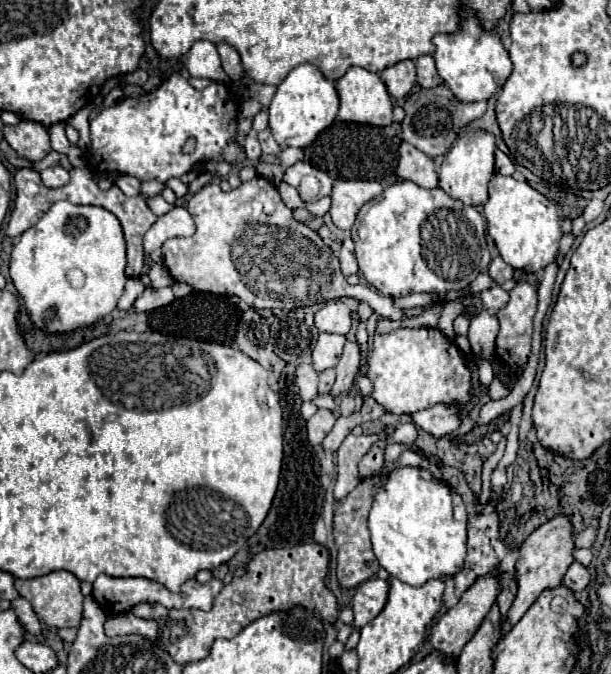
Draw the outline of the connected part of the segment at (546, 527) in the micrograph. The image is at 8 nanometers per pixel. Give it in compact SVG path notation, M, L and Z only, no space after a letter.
M555 515L541 527L537 527L521 545L519 549L519 561L515 567L515 579L519 585L517 597L507 613L507 619L501 623L503 633L507 633L521 617L523 613L533 605L533 601L545 591L545 589L555 589L561 585L563 575L567 573L569 565L575 561L573 559L573 549L575 549L575 537L573 537L573 527L571 521L565 515Z

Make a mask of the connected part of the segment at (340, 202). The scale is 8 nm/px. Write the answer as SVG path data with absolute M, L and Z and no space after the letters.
M337 181L331 193L331 217L339 229L351 229L355 215L363 203L383 193L383 185L377 181Z

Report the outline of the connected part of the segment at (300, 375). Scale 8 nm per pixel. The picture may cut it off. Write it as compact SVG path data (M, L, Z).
M301 363L295 371L295 385L299 387L299 395L303 401L313 401L317 397L317 371L313 365Z

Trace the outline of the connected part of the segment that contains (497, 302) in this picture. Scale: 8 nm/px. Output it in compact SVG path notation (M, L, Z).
M491 287L491 289L483 291L479 297L483 299L483 303L485 303L485 307L487 307L489 313L497 313L497 311L503 309L503 307L507 305L507 301L509 301L509 293L503 291L501 287Z

